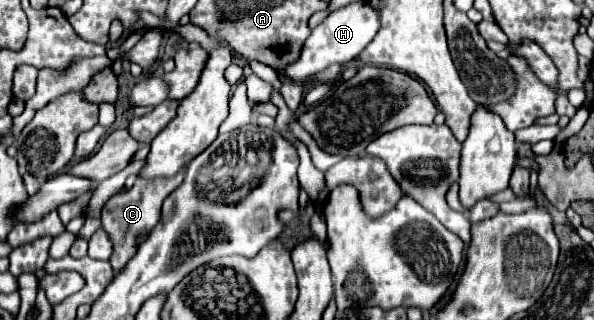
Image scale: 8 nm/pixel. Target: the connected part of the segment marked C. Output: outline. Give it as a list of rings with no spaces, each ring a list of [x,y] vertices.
[[[185,169],[179,171],[173,177],[167,179],[153,179],[153,181],[145,181],[145,179],[137,179],[135,185],[127,191],[127,193],[117,193],[113,195],[101,209],[101,221],[103,221],[103,229],[109,233],[111,241],[113,241],[113,255],[111,255],[111,265],[115,269],[115,273],[119,273],[127,261],[131,261],[131,257],[137,253],[139,245],[137,239],[145,233],[149,233],[161,219],[161,205],[165,201],[165,197],[169,193],[173,193],[181,181],[185,177]]]

